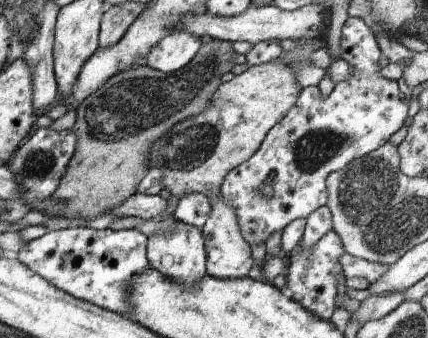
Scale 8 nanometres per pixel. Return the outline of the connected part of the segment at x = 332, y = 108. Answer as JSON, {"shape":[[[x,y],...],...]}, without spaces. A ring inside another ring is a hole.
{"shape":[[[349,16],[342,27],[340,46],[341,58],[348,62],[355,74],[352,73],[346,81],[336,83],[329,97],[321,95],[319,86],[303,88],[295,107],[269,130],[251,159],[232,169],[221,184],[220,193],[227,205],[235,209],[241,235],[250,246],[265,243],[275,231],[281,231],[295,219],[306,218],[315,209],[325,206],[328,199],[328,177],[335,171],[341,171],[351,160],[369,155],[389,142],[391,135],[399,131],[408,117],[409,104],[405,98],[400,98],[402,92],[397,81],[381,75],[383,67],[379,59],[383,55],[382,47],[368,20]],[[266,184],[274,185],[271,197],[261,195],[261,187]]]}

